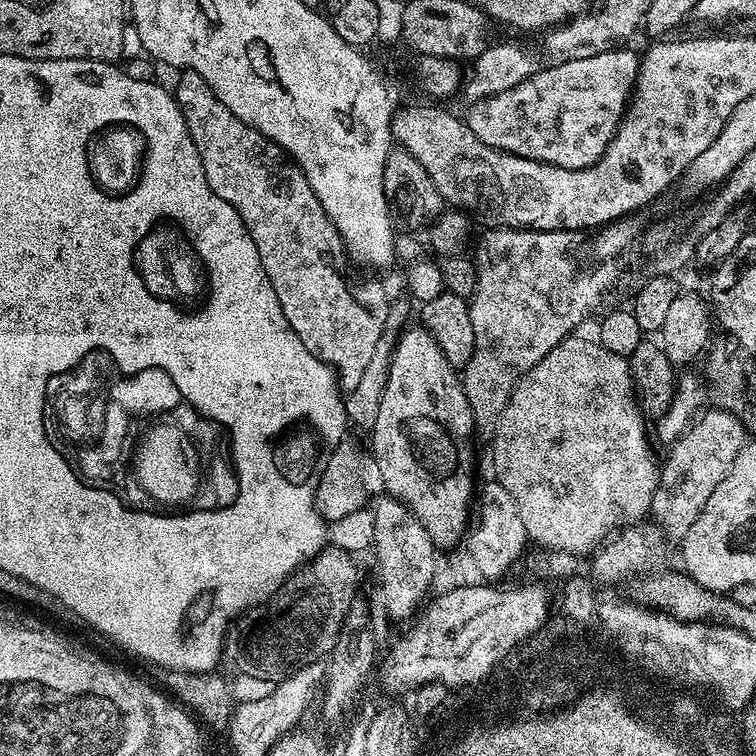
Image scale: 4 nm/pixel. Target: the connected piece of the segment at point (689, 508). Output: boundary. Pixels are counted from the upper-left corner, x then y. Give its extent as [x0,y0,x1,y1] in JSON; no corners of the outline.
[650,406,744,538]

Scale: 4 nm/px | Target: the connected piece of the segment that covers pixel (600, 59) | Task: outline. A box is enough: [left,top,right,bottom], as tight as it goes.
[466,46,640,170]

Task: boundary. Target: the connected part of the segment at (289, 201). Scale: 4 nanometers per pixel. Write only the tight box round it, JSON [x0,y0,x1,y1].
[174,70,390,390]

